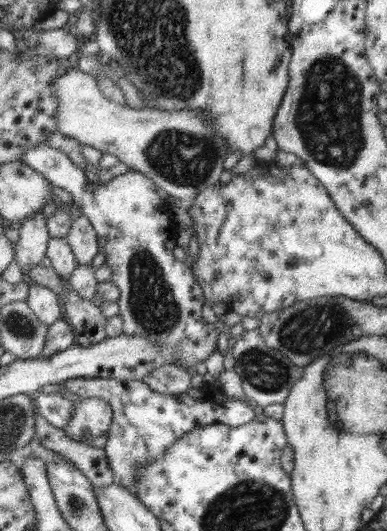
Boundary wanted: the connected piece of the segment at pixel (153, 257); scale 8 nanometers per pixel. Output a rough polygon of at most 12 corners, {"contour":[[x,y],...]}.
{"contour":[[47,142],[27,166],[97,233],[123,334],[175,365],[217,351],[179,227],[156,184],[105,184]]}

